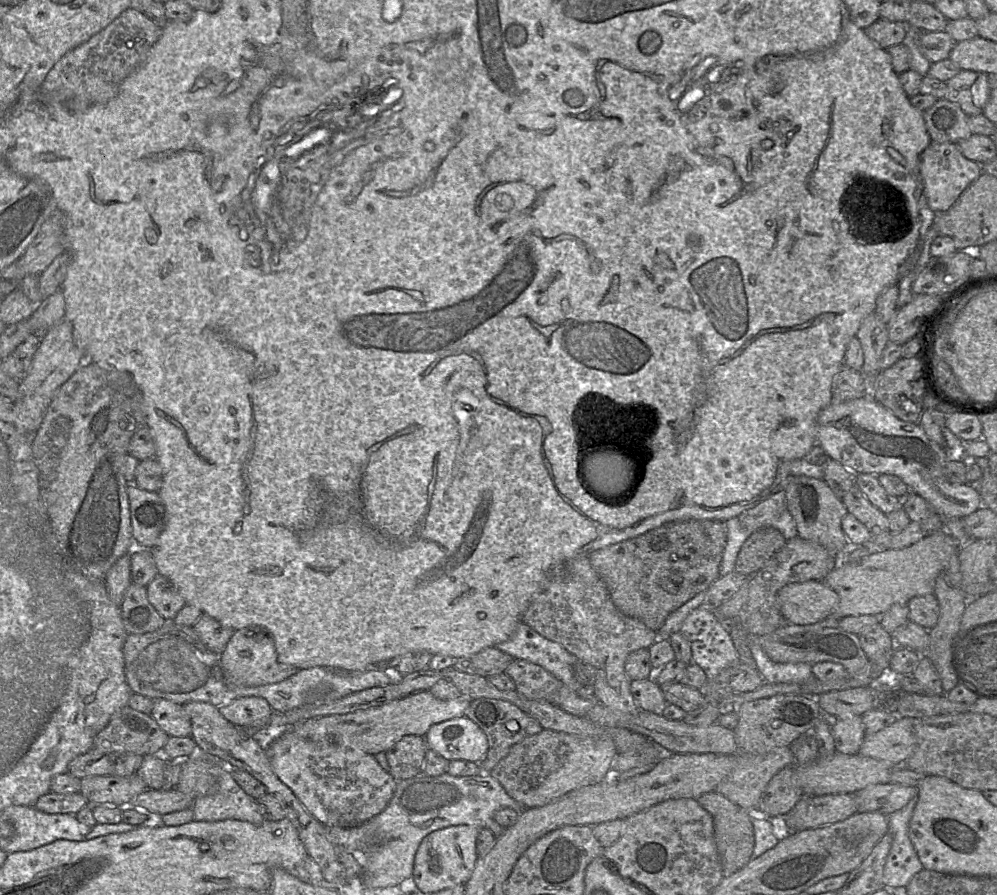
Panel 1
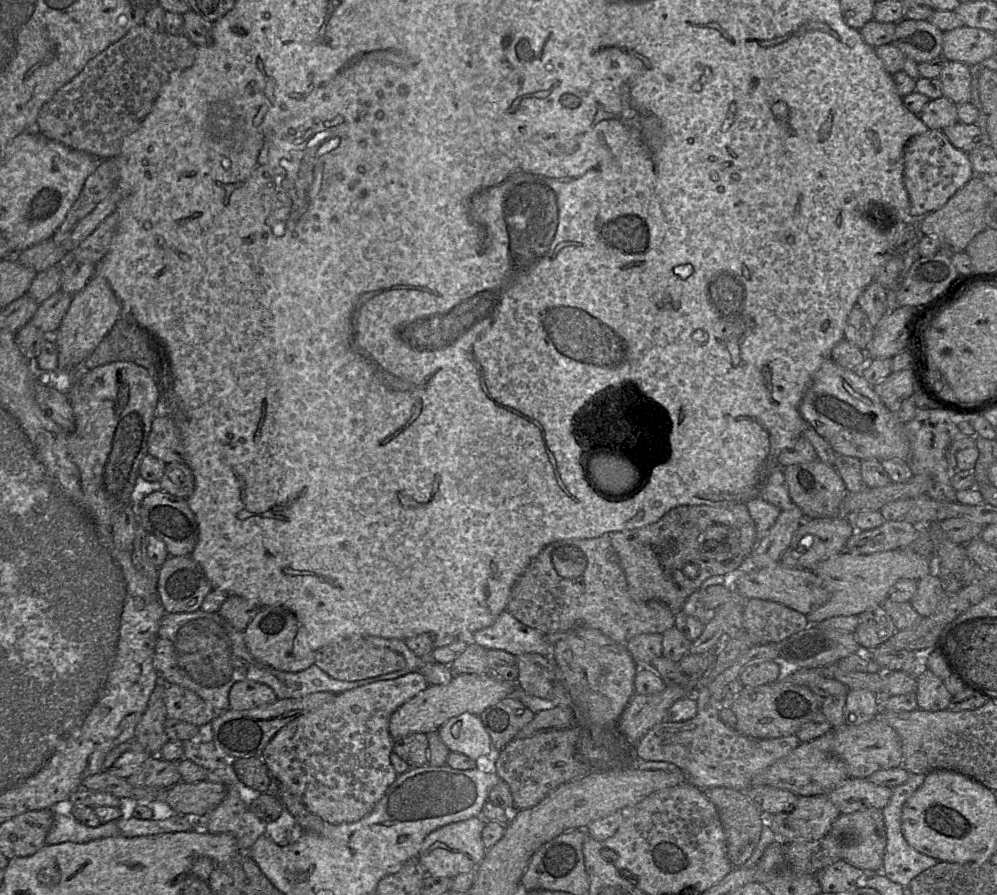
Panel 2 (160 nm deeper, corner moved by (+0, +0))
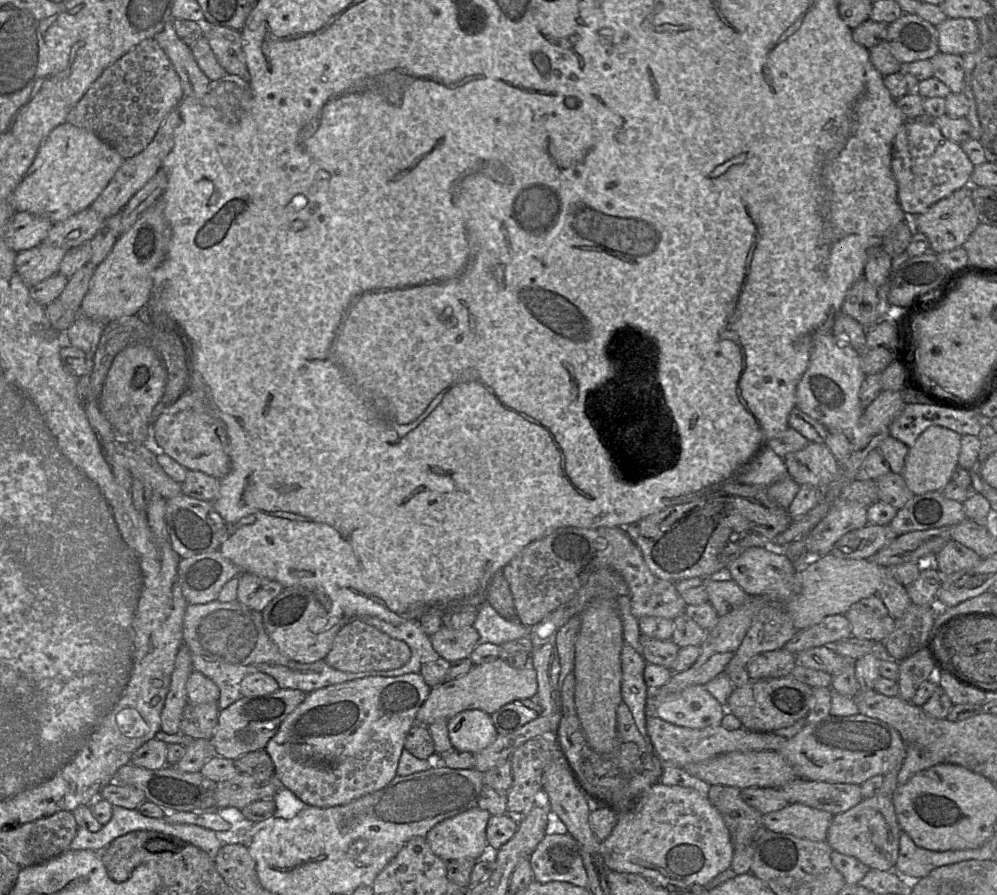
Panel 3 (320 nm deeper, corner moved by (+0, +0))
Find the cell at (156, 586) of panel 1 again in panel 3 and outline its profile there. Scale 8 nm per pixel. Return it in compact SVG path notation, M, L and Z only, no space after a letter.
M219 550L181 558L178 579L188 604L205 604L217 599L222 587L242 570Z

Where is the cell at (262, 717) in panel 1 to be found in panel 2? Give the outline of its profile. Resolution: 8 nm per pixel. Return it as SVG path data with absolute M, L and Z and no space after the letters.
M250 680L236 682L228 697L231 710L248 710L278 699L272 688Z

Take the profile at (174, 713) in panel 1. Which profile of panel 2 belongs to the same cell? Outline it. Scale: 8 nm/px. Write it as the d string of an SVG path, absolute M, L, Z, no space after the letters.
M168 685L164 702L167 718L178 719L200 727L210 723L217 712L195 692L180 685Z

